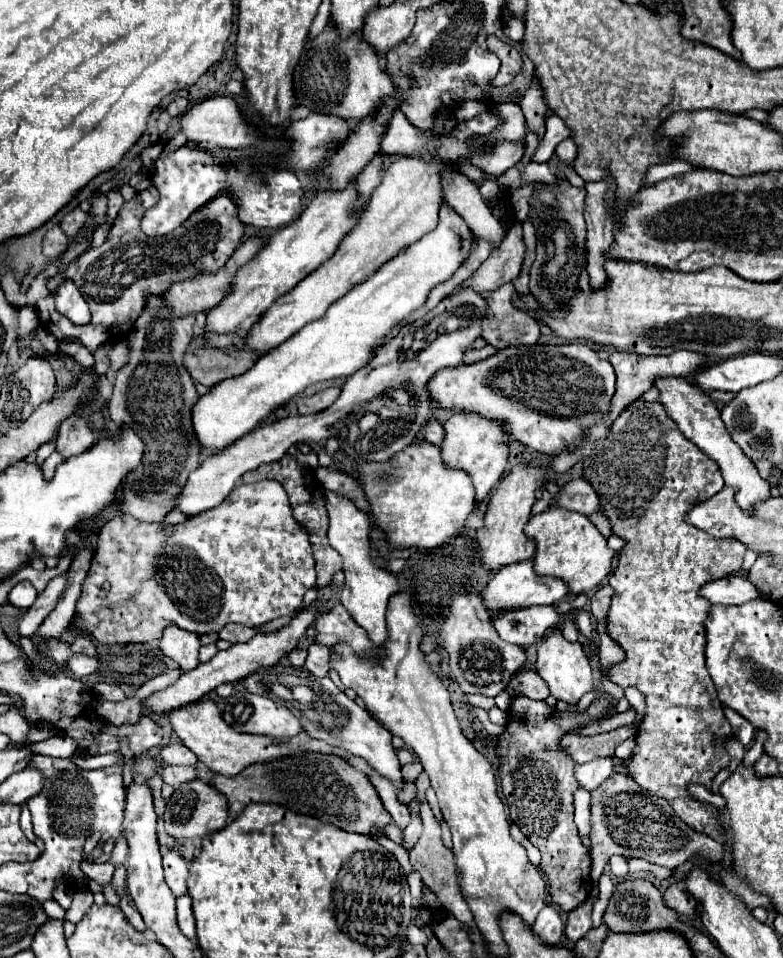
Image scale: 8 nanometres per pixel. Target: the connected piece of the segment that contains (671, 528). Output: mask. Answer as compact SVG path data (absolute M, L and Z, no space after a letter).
M635 400L635 404L631 404L631 408L627 408L613 422L605 440L599 440L597 454L593 452L587 460L583 460L583 468L583 478L599 494L599 512L603 512L611 522L611 532L625 540L625 546L619 552L617 568L609 576L613 598L611 608L607 610L607 634L623 648L625 658L605 672L609 680L623 690L633 686L645 694L647 704L635 736L635 748L627 760L621 760L621 764L639 786L665 798L675 814L695 832L707 834L719 844L725 844L727 836L719 820L719 810L711 804L695 800L689 794L691 784L709 788L715 774L729 764L729 756L721 746L731 736L731 726L725 720L723 706L719 706L715 684L705 668L703 618L707 618L705 614L711 604L705 598L699 598L697 592L703 584L737 572L747 550L741 542L731 538L717 540L685 522L687 512L697 500L711 498L723 488L721 470L715 460L703 454L679 432L659 402L643 400Z

